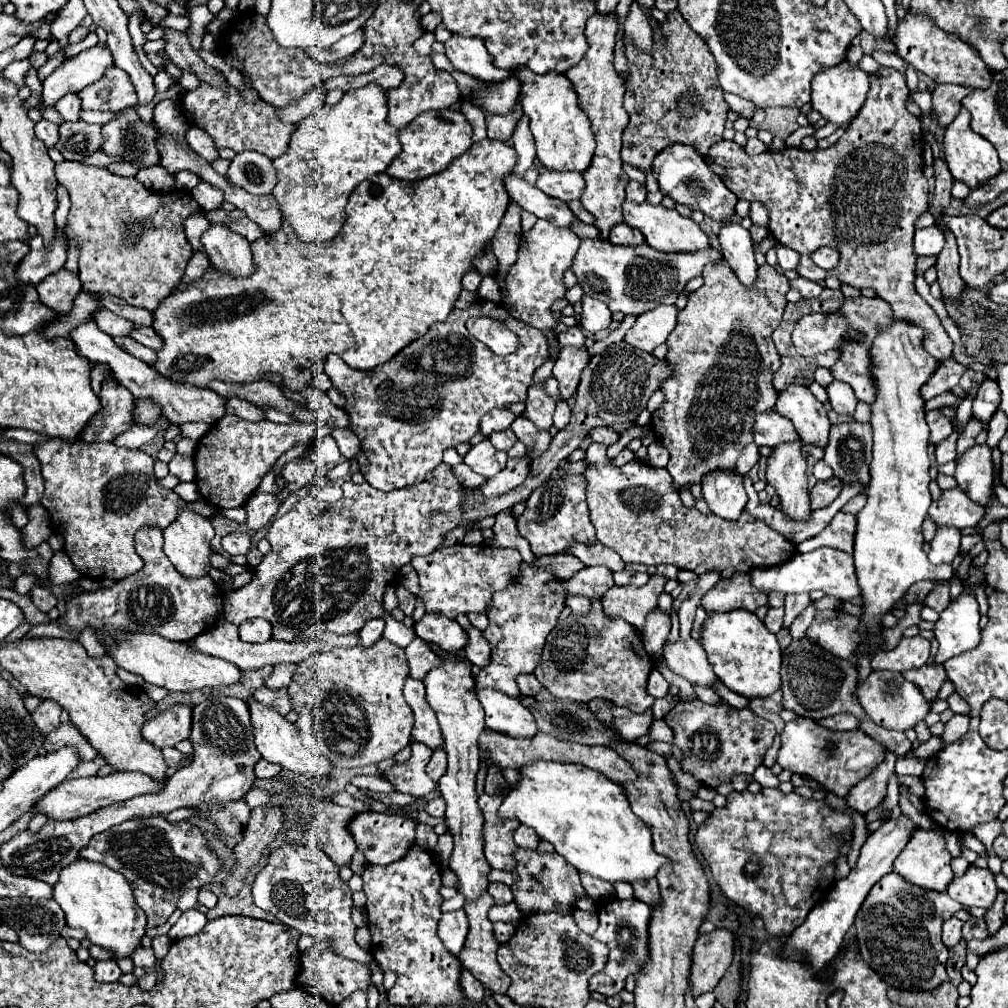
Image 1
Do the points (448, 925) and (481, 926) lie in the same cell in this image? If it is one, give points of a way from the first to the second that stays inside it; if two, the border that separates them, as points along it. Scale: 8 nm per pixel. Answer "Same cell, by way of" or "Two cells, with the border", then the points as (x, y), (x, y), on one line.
Two cells, with the border (458, 956), (461, 952), (461, 949), (464, 949), (465, 939), (467, 938), (467, 933), (469, 930), (468, 919), (463, 908)

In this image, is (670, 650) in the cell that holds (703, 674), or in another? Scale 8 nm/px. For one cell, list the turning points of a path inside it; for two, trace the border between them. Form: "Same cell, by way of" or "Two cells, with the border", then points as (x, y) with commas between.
Same cell, by way of (691, 655)

